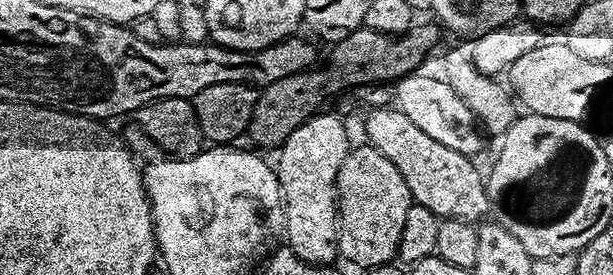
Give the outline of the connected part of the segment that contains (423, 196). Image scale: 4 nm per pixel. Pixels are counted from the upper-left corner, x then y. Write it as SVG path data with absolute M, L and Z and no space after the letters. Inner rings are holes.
M372 110L364 118L364 134L367 145L374 147L406 180L410 188L413 203L430 208L437 218L461 218L463 222L475 223L489 213L490 203L485 179L476 171L476 166L469 155L454 152L446 144L426 136L401 110Z

